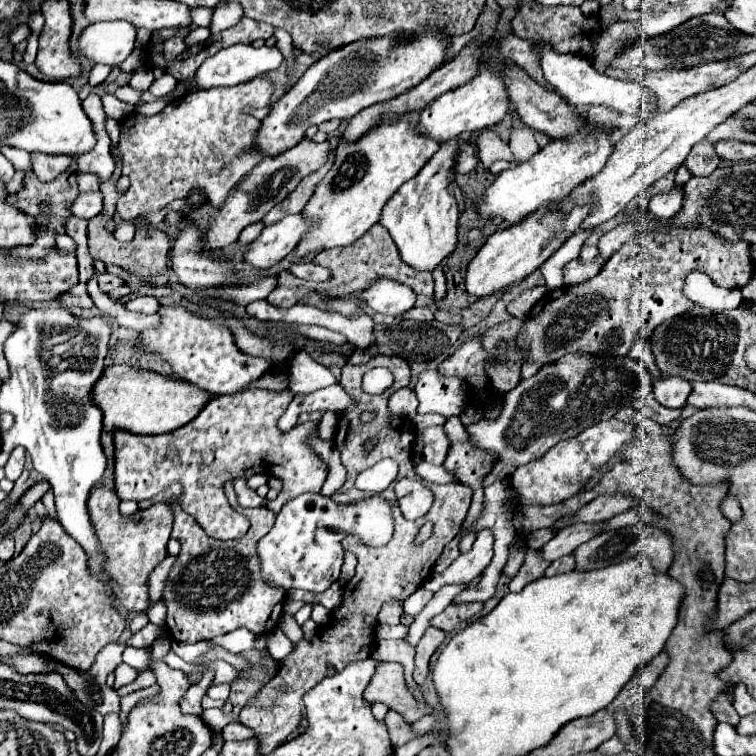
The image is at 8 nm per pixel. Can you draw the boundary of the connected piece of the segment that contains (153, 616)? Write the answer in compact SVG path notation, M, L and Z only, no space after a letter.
M157 602L157 604L153 604L153 606L147 610L149 620L151 620L153 624L157 624L157 626L163 626L163 624L165 624L165 614L167 614L167 610L165 610L165 604L163 604L163 602Z

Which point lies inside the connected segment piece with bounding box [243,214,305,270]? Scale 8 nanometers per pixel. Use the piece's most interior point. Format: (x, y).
(274, 243)

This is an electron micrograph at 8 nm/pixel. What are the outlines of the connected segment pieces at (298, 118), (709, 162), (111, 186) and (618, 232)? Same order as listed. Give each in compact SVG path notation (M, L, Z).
M421 34L421 38L413 42L399 38L369 38L329 52L307 68L301 80L273 104L271 112L261 120L253 146L261 156L279 156L291 146L297 146L309 126L319 126L333 118L349 120L367 106L387 102L407 92L443 64L445 42L445 34Z
M705 140L697 142L697 146L693 146L689 156L685 158L685 166L693 176L709 176L719 166L719 162L721 158L717 156L715 146Z
M121 166L115 168L113 176L107 182L101 182L99 184L99 190L101 190L103 198L105 198L105 218L111 218L113 212L115 212L115 204L117 204L117 198L119 198L119 192L115 188L115 182L117 182L119 176L121 176Z
M621 224L617 228L613 228L611 232L607 232L605 236L601 236L599 240L599 252L605 254L605 258L609 260L609 256L613 254L613 248L619 248L623 242L629 240L629 236L635 236L639 230L633 224Z

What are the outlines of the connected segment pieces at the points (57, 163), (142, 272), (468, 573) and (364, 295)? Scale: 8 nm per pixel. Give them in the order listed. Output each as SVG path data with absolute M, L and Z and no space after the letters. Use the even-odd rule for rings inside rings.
M31 154L31 168L37 174L37 178L41 178L41 182L53 180L57 174L61 174L61 170L65 170L65 166L69 166L69 162L71 156L67 154Z
M91 218L87 224L87 238L89 238L89 252L95 260L103 260L105 264L117 264L123 270L127 270L133 276L139 278L151 278L165 272L165 260L169 254L169 240L163 232L149 228L147 224L137 226L137 236L133 242L117 242L113 234L109 234L105 228L105 218Z
M481 530L477 532L473 550L467 554L459 554L459 558L443 574L431 574L425 580L423 588L429 592L437 592L445 584L473 582L489 566L491 558L493 558L493 534L489 530Z
M377 278L377 282L355 294L363 304L373 308L375 312L389 316L401 316L403 312L411 310L417 298L409 286L391 278Z

